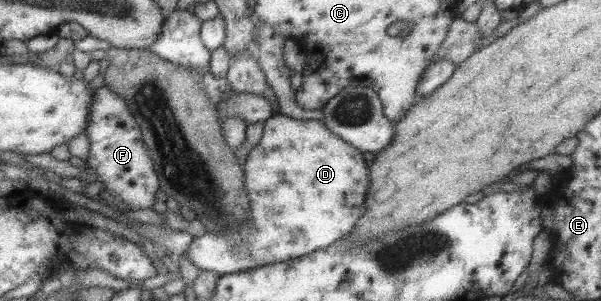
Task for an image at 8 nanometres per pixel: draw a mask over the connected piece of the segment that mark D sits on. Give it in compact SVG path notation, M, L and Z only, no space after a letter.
M275 113L263 121L262 133L243 164L243 186L249 197L249 229L235 234L205 232L193 238L185 252L179 254L179 258L185 258L191 266L224 275L297 258L324 249L345 237L365 210L363 200L369 177L363 155L357 148L333 135L323 122Z

